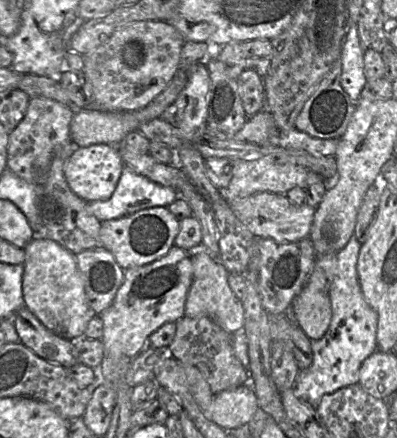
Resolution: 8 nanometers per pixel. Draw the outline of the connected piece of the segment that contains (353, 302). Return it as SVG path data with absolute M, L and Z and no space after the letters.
M352 236L348 243L336 254L336 271L329 285L331 321L325 335L311 341L312 364L299 370L293 386L294 395L316 406L325 394L340 388L358 384L359 369L363 361L377 351L377 313L366 302L358 279L357 261L361 241Z

